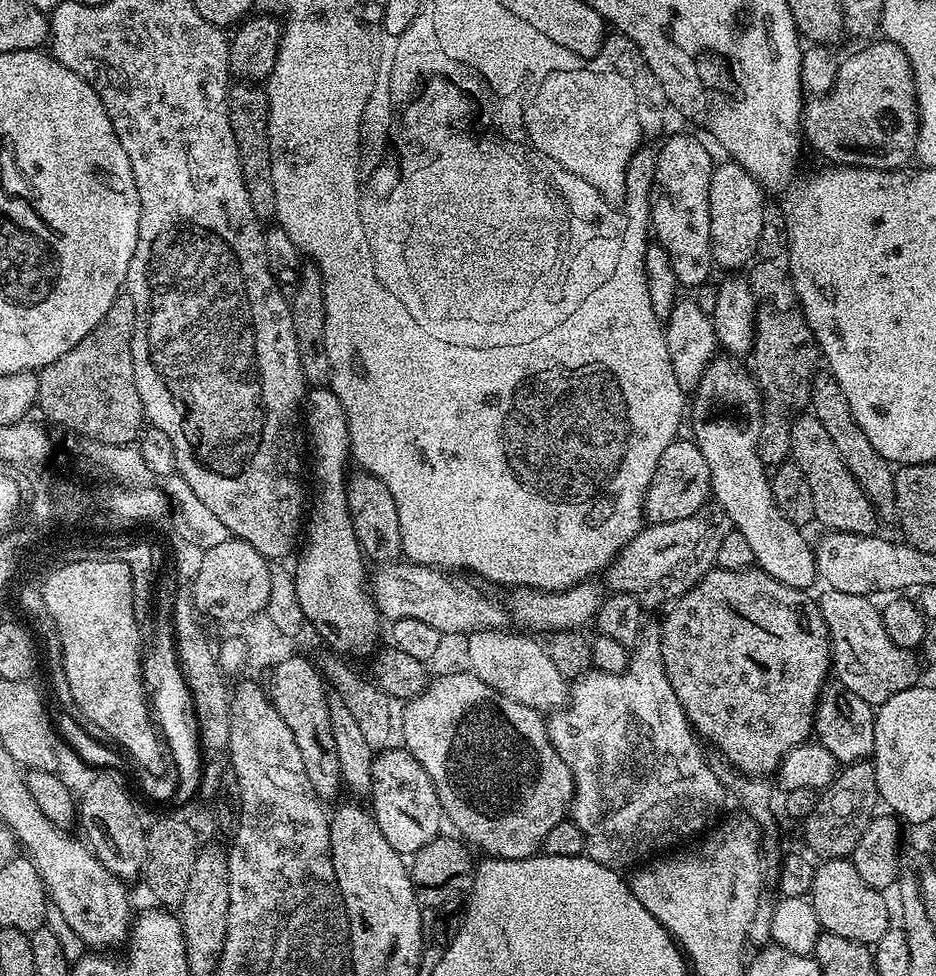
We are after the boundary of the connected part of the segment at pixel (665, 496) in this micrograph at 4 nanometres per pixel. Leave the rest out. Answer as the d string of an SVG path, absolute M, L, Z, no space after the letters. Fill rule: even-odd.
M677 438L670 446L666 446L662 458L658 458L658 470L654 470L654 478L644 496L647 523L661 524L678 522L678 518L690 518L709 503L711 491L710 466L706 466L702 450L698 450L695 440L691 438Z

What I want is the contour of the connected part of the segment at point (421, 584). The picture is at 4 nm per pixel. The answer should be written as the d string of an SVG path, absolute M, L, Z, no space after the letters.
M393 562L381 567L379 571L373 580L371 577L370 591L376 610L385 621L418 618L418 622L434 626L434 630L445 637L463 637L474 632L504 630L509 627L510 617L503 603L494 604L478 589L462 580L455 580L452 577L455 575L411 562Z

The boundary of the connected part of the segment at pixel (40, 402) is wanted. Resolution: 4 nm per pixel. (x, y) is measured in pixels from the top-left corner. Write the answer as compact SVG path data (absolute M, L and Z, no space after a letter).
M121 294L114 298L114 306L106 310L106 318L102 318L102 322L98 322L98 326L94 326L94 330L90 330L90 334L86 334L82 342L78 342L78 346L66 350L66 354L50 362L50 366L39 369L36 402L38 412L45 416L43 419L53 420L54 423L61 424L64 430L97 439L98 442L131 445L141 435L140 427L145 427L146 424L144 407L138 398L138 386L134 386L133 338L134 302L128 295Z

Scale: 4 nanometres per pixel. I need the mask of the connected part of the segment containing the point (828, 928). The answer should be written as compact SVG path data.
M828 858L816 864L810 899L823 931L838 934L838 938L874 946L890 927L888 904L884 901L884 896L881 889L871 888L862 882L851 859Z

